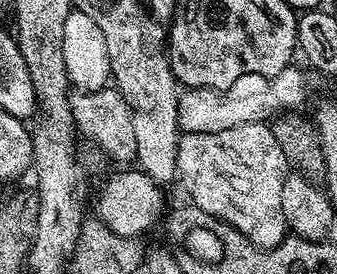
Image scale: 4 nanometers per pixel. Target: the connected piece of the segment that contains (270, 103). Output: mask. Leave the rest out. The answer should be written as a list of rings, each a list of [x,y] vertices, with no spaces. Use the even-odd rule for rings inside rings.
[[[290,65],[274,77],[248,73],[235,79],[229,89],[185,89],[178,99],[178,123],[185,133],[214,133],[252,121],[265,123],[278,113],[302,108],[313,91],[314,79],[306,68]]]

